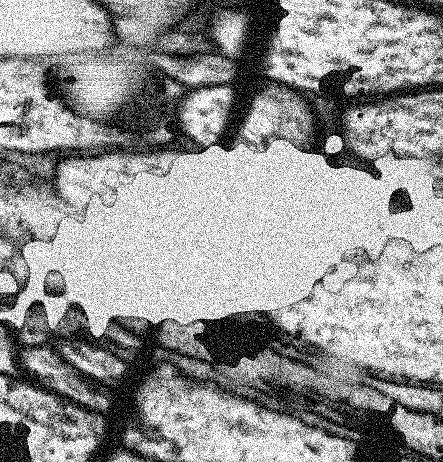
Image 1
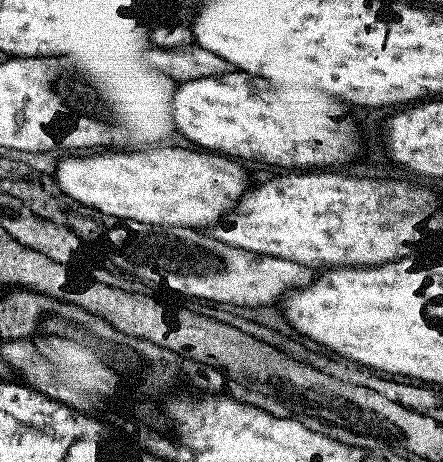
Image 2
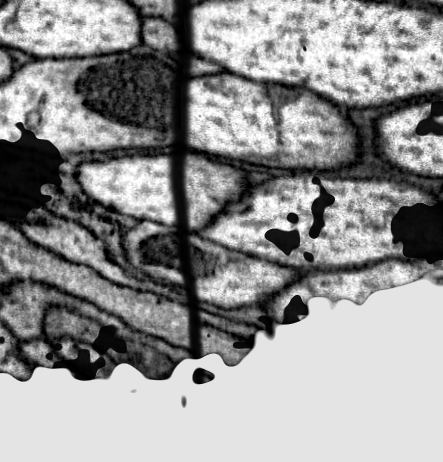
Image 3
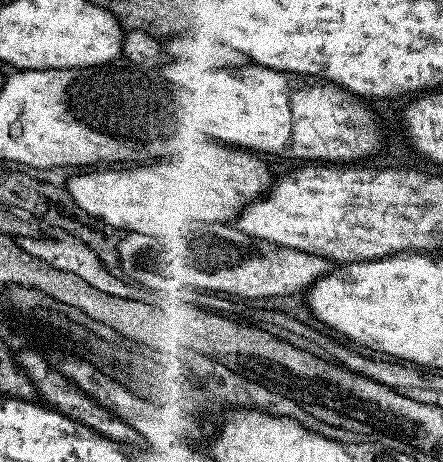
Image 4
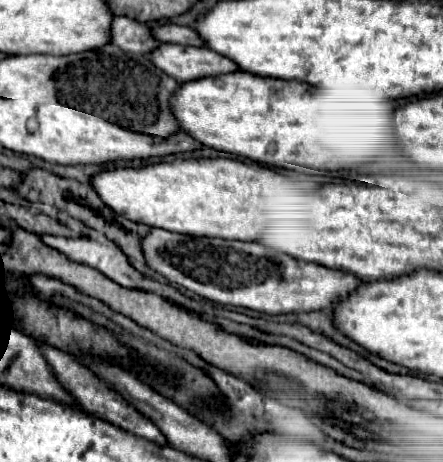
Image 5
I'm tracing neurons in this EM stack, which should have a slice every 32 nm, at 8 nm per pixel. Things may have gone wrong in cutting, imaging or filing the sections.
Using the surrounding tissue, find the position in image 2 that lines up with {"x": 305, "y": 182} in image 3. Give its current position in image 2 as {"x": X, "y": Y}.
{"x": 320, "y": 182}

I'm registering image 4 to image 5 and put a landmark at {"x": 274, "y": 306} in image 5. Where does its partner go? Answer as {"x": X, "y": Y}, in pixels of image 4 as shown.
{"x": 256, "y": 290}

